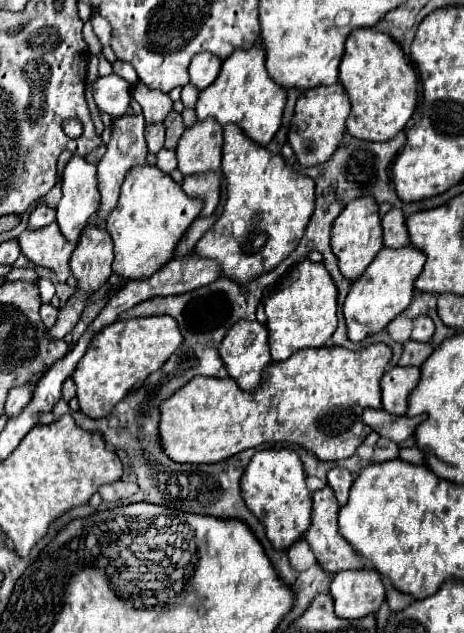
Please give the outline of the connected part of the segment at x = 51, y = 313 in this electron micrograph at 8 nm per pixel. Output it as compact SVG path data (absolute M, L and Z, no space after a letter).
M43 304L41 306L41 320L45 322L45 326L51 330L57 324L57 310L51 304Z

